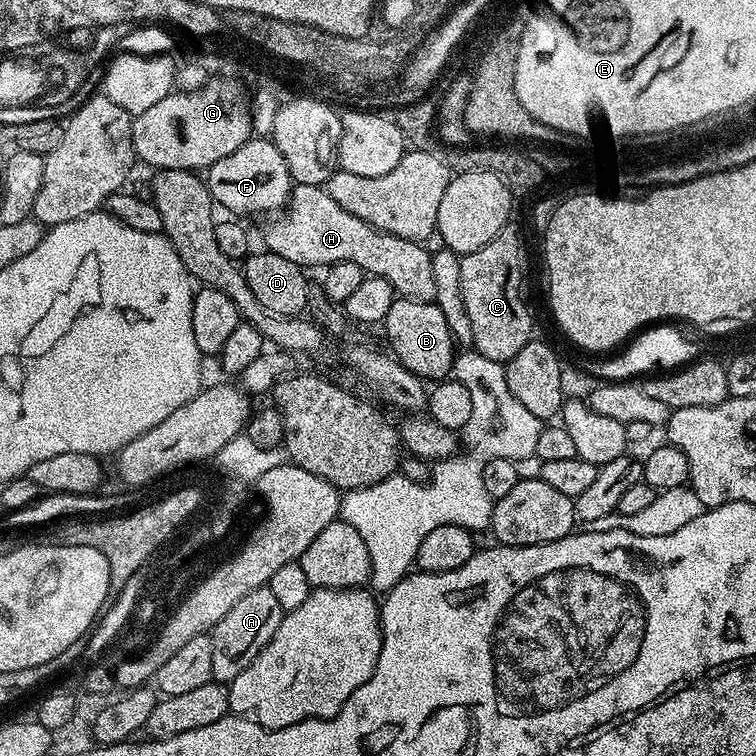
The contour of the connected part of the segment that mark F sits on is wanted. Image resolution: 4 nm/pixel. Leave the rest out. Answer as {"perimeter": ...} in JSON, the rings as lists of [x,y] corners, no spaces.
{"perimeter":[[[250,138],[241,148],[234,150],[234,154],[207,168],[206,183],[213,201],[217,205],[225,204],[230,211],[237,212],[232,214],[240,217],[252,216],[255,212],[279,213],[288,203],[294,181],[282,154],[278,154],[278,146],[274,146],[271,139]]]}

